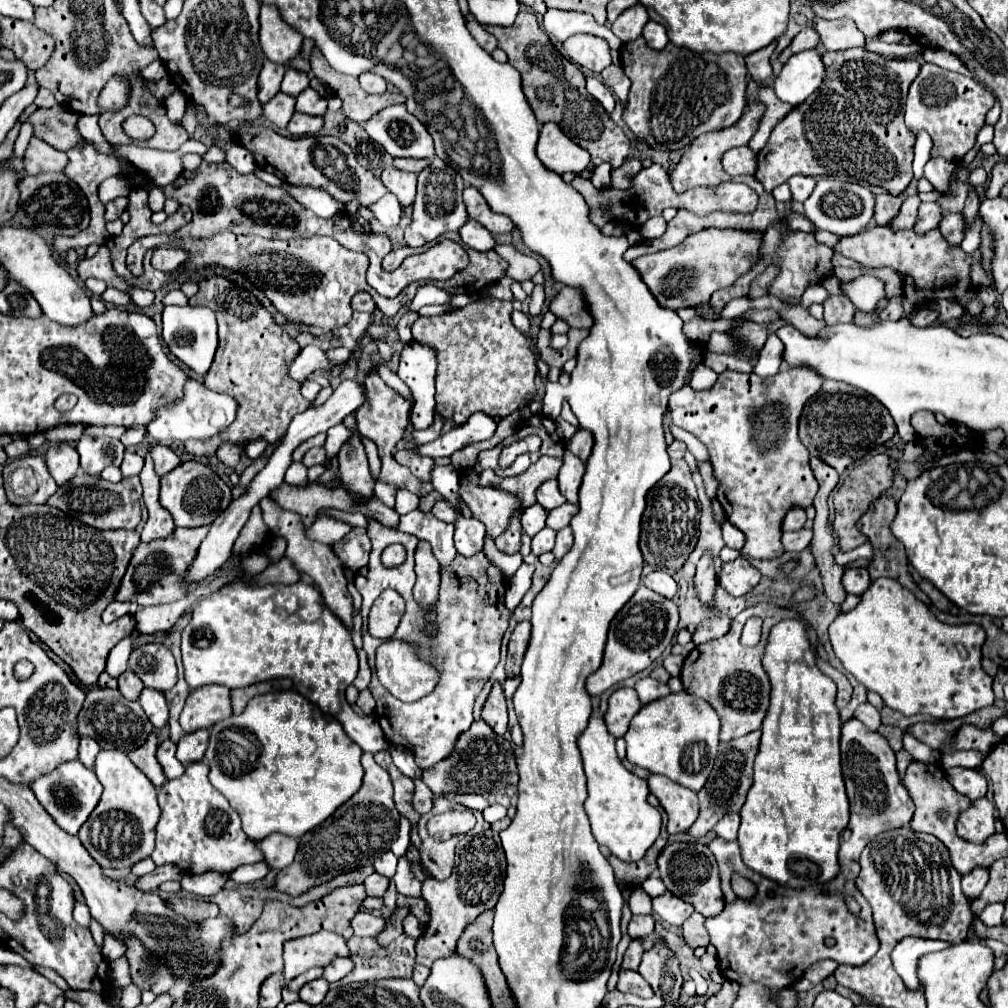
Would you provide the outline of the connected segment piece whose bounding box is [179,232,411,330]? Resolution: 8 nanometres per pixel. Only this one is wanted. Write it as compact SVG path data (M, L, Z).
M223 232L203 240L181 240L179 248L187 250L187 260L183 264L187 274L193 274L209 264L217 264L227 270L239 272L255 288L259 288L271 300L271 304L293 324L317 326L323 330L341 328L351 320L349 302L357 292L369 292L377 308L385 316L395 316L399 308L411 302L401 300L401 294L395 298L383 298L377 290L373 290L367 284L367 255L351 252L339 246L333 238L325 236L267 240L259 236L239 236L233 232Z

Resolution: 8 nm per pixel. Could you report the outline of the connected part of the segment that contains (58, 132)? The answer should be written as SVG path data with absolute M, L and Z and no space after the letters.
M63 106L53 108L37 108L29 122L35 126L35 136L41 140L47 140L53 148L67 152L73 146L83 144L83 136L77 130L79 114L71 112Z

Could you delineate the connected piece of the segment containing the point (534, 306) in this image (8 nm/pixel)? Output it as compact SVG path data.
M536 284L532 293L529 303L529 312L531 316L536 317L540 315L541 309L545 302L545 292L543 285Z

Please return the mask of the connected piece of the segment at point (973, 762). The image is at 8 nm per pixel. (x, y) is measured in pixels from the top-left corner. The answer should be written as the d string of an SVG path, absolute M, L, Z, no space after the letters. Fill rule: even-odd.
M967 750L963 754L949 754L943 758L943 768L951 766L965 766L965 768L977 768L983 762L985 754L975 754L975 750Z

